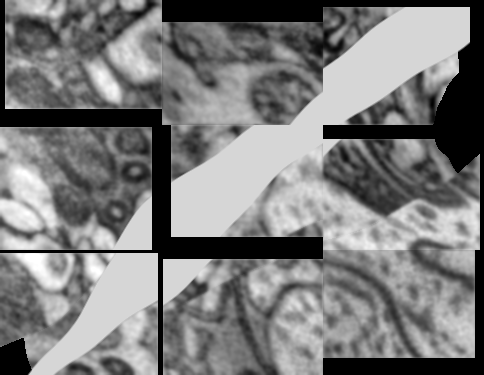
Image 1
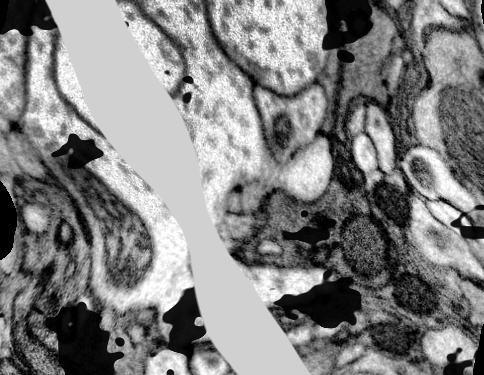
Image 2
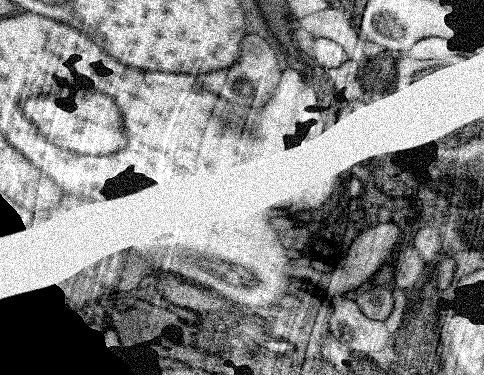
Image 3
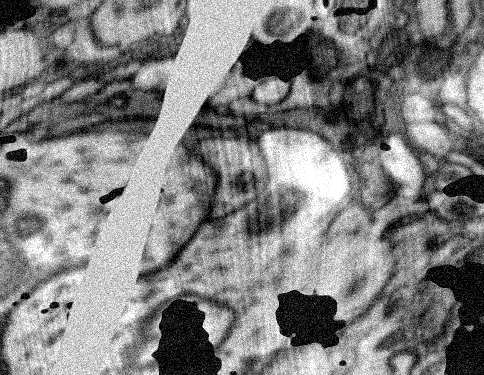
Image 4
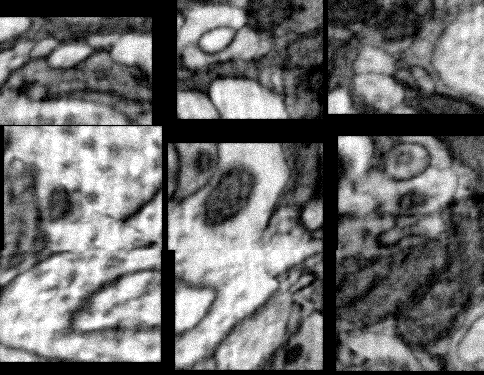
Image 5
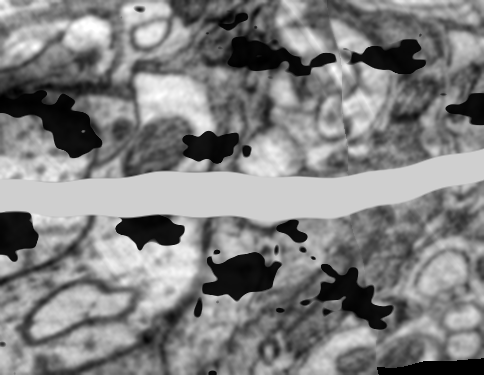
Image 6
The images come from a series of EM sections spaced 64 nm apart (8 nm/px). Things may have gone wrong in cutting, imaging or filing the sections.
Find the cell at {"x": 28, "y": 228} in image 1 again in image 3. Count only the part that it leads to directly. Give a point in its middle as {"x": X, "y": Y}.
{"x": 432, "y": 49}

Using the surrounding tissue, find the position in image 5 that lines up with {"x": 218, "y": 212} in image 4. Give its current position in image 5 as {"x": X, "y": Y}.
{"x": 183, "y": 195}

